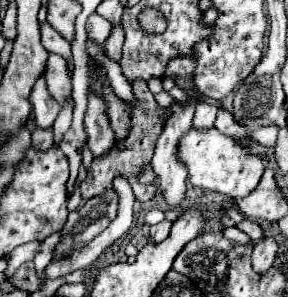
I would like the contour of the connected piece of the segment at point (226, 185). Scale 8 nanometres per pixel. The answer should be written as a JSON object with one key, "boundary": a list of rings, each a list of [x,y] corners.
{"boundary":[[[191,128],[181,146],[177,146],[179,162],[187,166],[189,182],[203,190],[215,190],[231,198],[243,198],[255,190],[263,174],[263,160],[253,154],[249,148],[239,146],[233,138],[221,134],[219,130],[197,130]]]}

